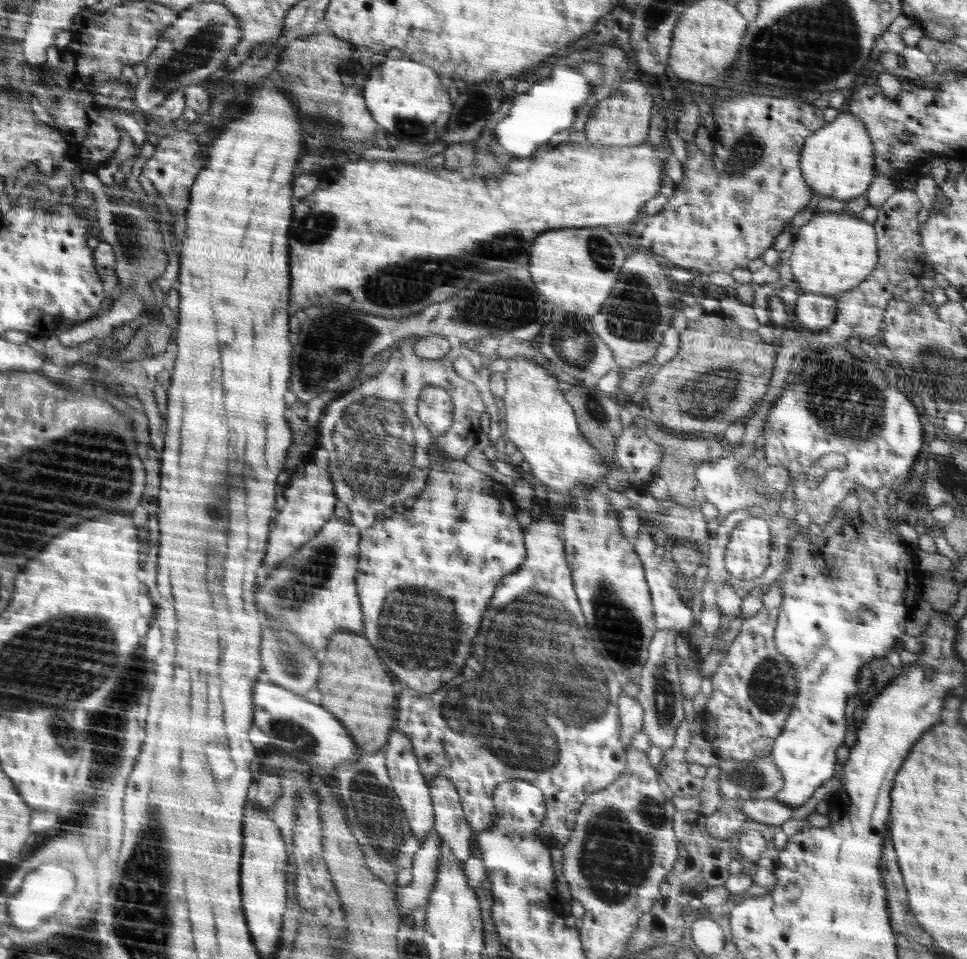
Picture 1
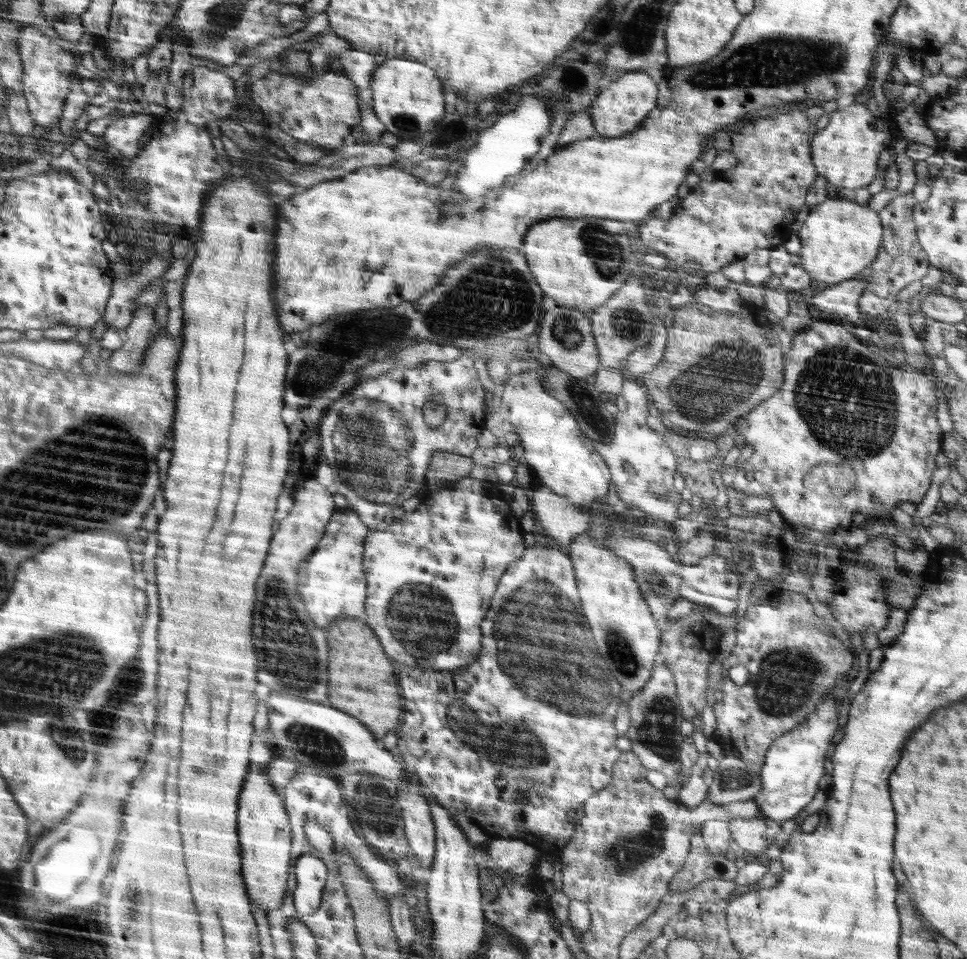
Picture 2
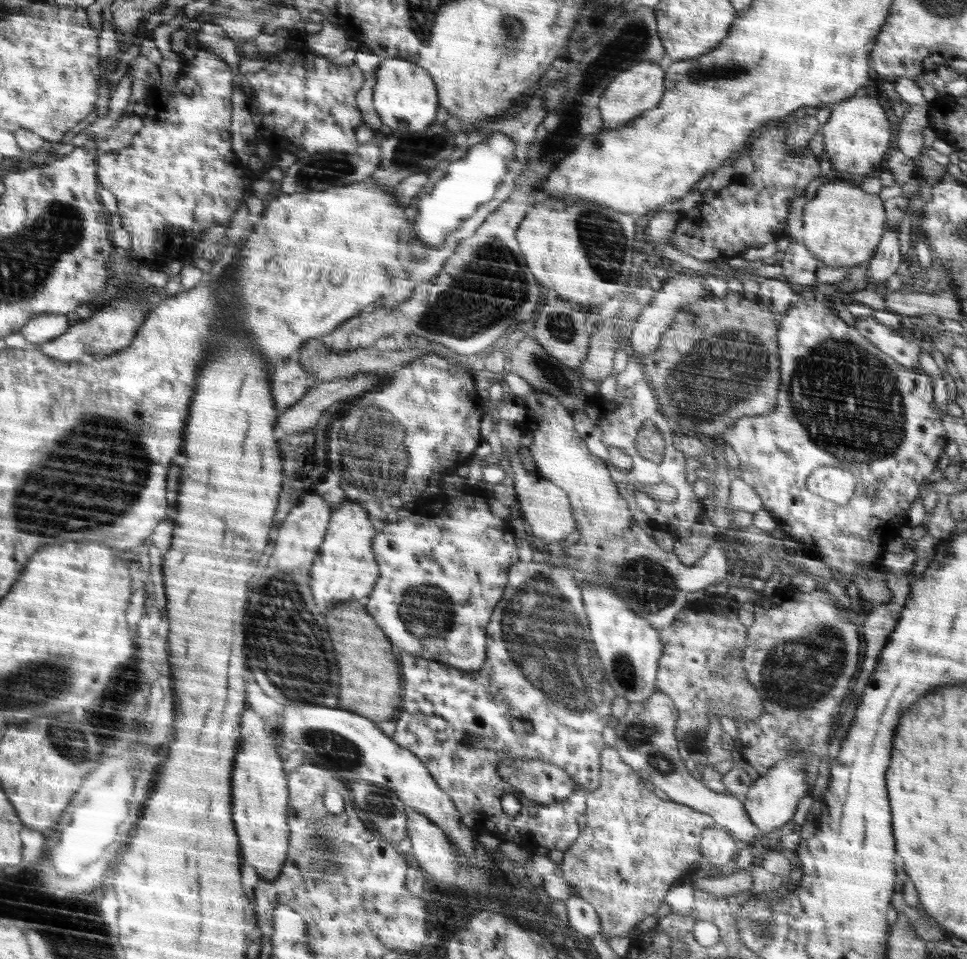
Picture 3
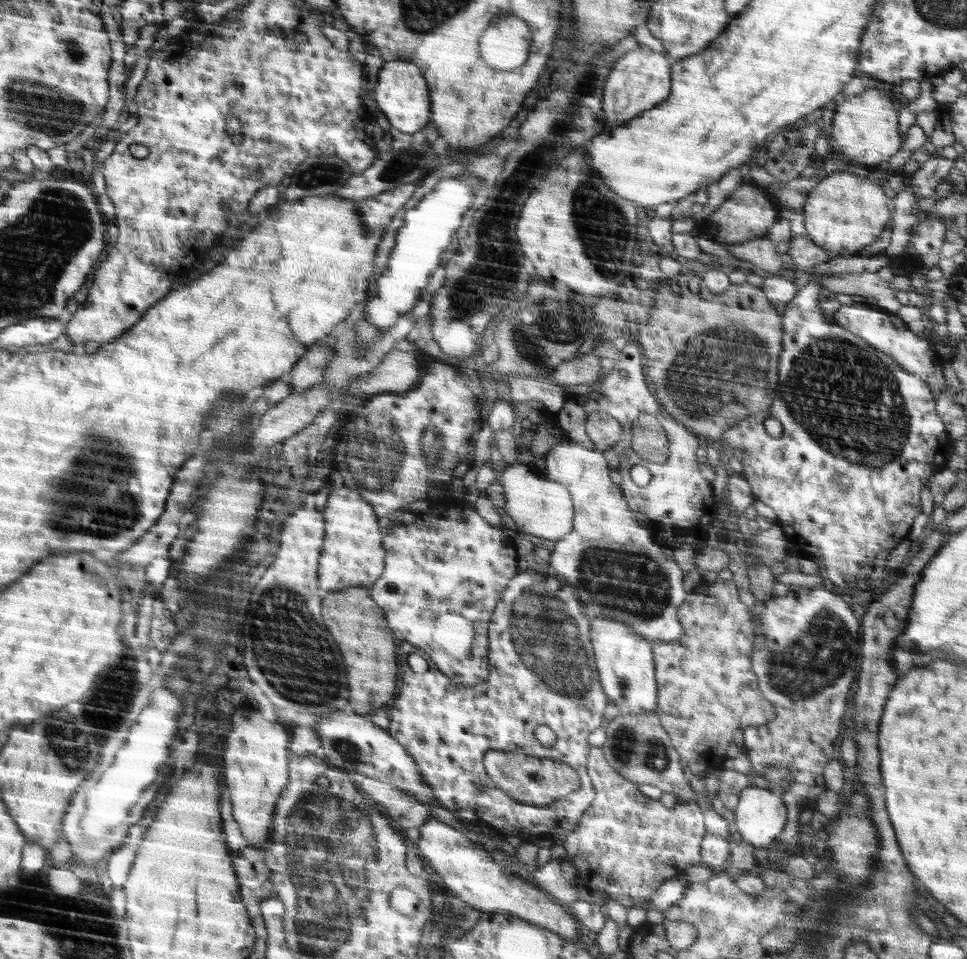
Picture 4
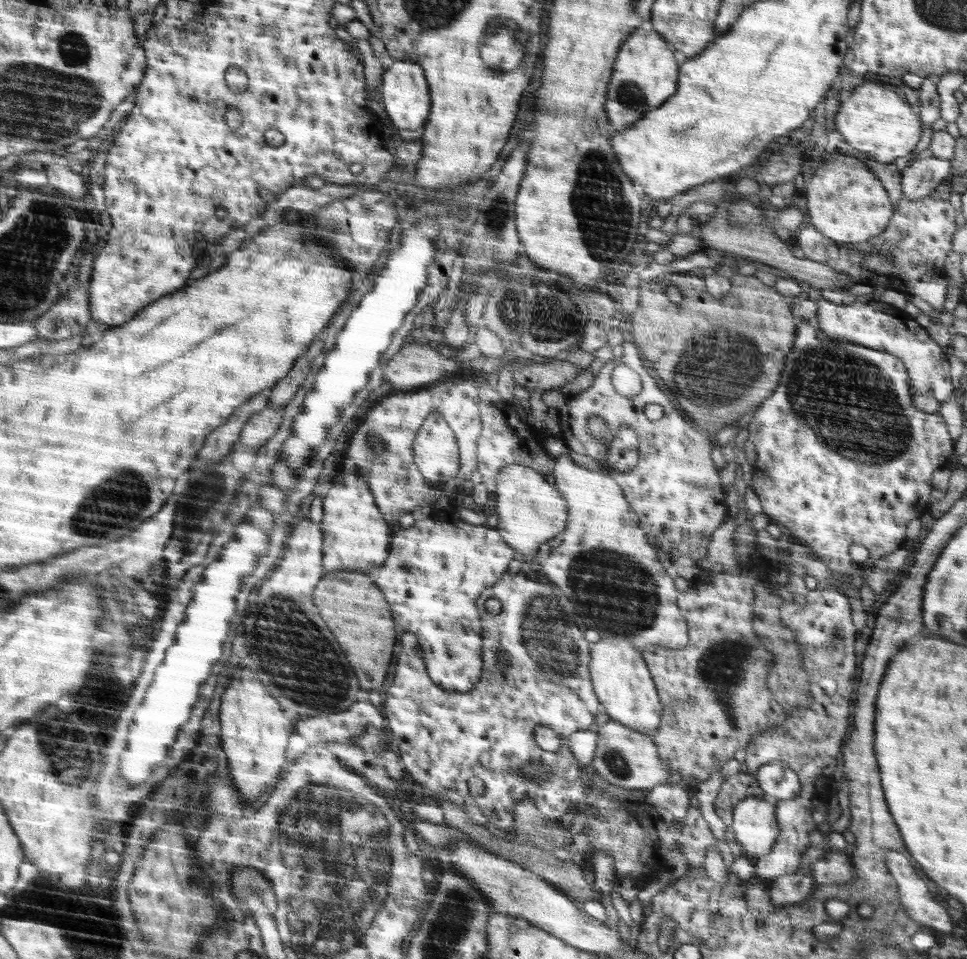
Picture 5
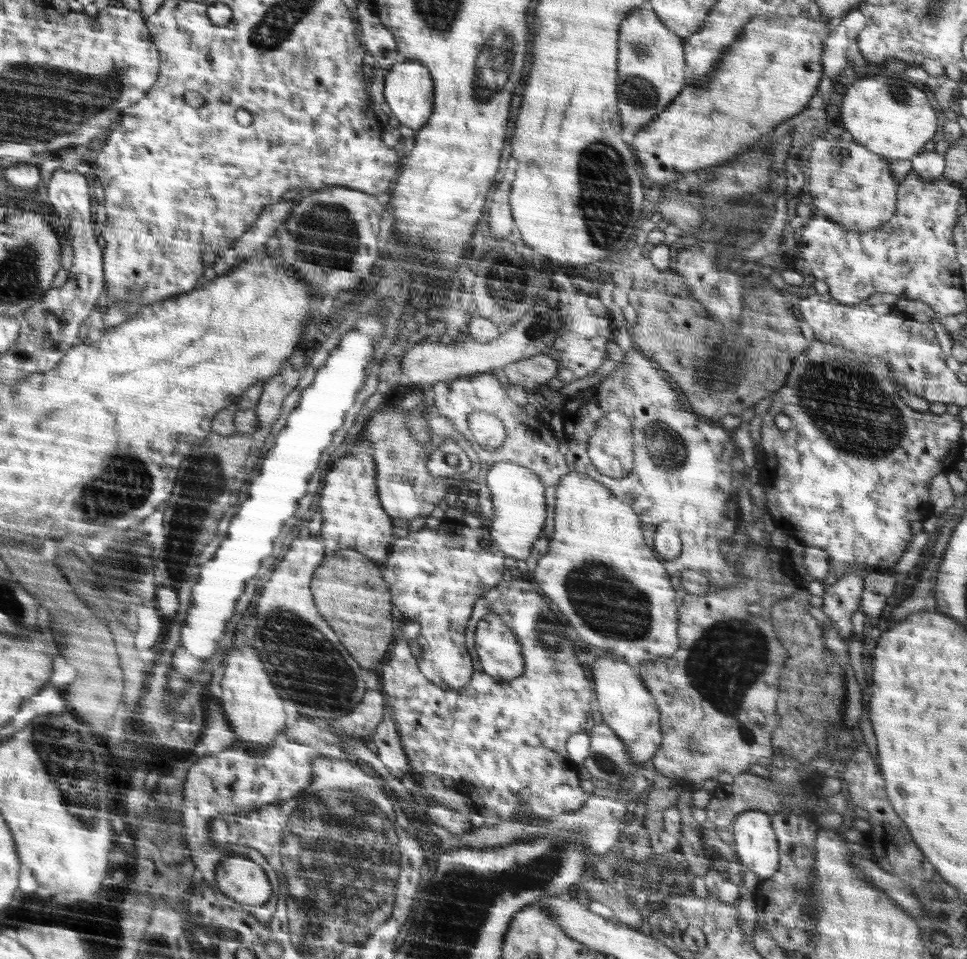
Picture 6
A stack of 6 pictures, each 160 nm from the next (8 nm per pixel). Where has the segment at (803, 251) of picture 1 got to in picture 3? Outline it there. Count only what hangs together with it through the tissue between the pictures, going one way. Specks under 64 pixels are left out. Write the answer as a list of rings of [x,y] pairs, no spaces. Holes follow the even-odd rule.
[[[834,178],[817,190],[816,196],[804,206],[802,237],[805,247],[818,258],[820,266],[851,268],[869,262],[884,234],[886,214],[882,198]]]

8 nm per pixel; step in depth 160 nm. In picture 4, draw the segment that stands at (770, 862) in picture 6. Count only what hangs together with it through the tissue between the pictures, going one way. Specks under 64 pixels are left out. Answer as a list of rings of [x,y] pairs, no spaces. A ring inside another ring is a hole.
[[[757,786],[742,790],[733,811],[738,834],[753,847],[763,848],[778,838],[789,815],[780,796]]]

